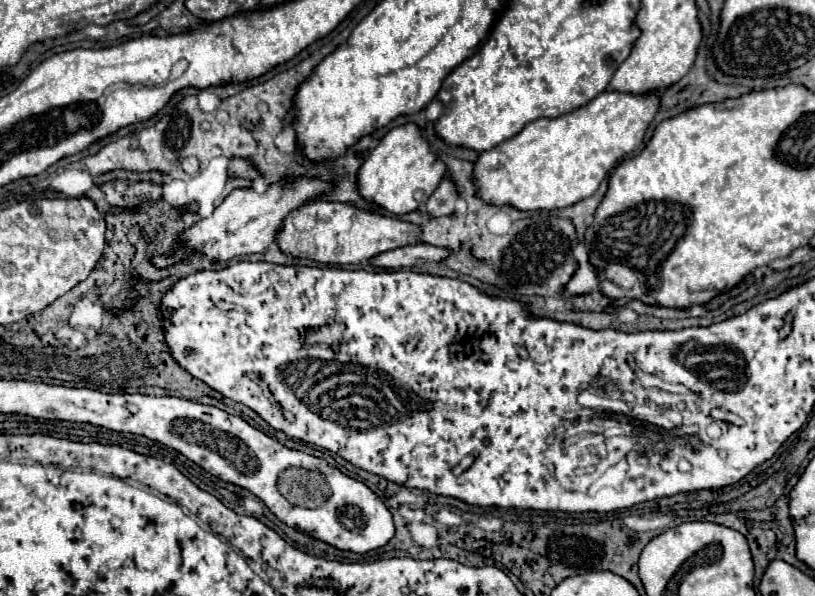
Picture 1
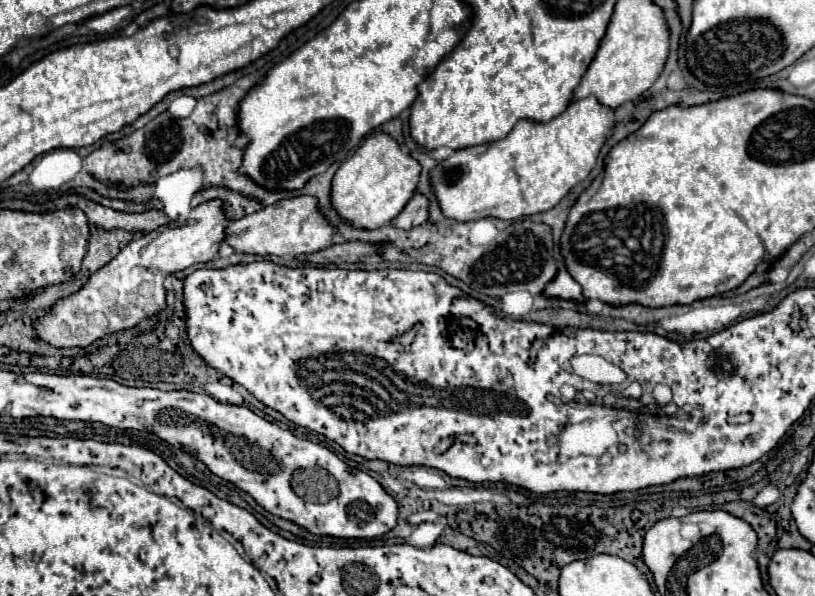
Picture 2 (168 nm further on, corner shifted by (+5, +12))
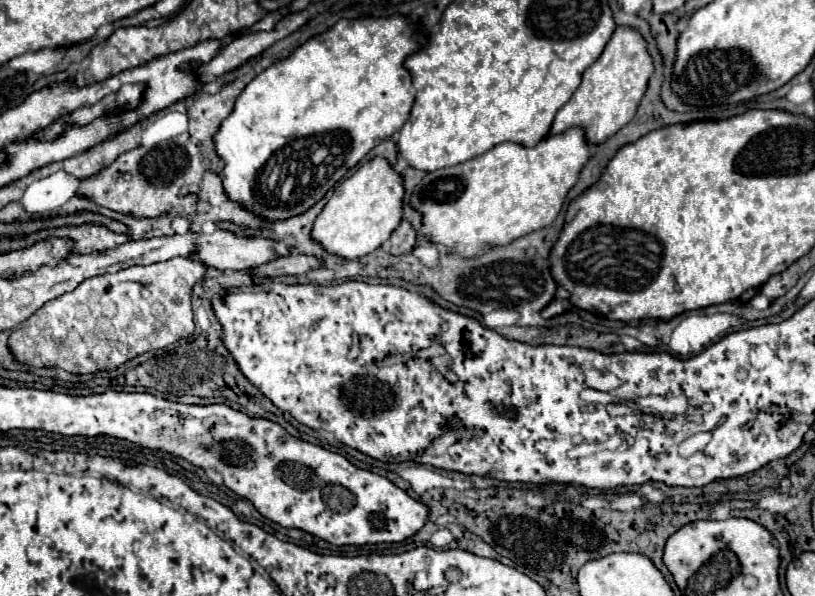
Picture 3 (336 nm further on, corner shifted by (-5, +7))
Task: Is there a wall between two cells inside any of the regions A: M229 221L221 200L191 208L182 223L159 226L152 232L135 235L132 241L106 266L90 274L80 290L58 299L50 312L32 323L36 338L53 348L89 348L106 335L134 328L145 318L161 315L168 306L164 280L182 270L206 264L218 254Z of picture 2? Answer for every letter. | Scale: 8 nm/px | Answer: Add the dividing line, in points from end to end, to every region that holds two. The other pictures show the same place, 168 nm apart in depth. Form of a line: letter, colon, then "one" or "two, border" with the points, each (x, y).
A: one

